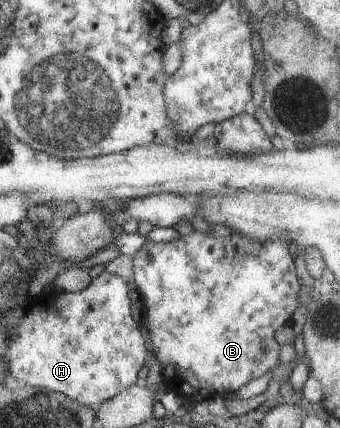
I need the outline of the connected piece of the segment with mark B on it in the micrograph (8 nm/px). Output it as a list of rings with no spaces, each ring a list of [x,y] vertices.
[[[210,225],[205,233],[194,230],[192,234],[179,235],[175,240],[168,243],[147,241],[133,254],[131,257],[132,279],[143,306],[141,322],[149,332],[153,355],[160,362],[160,374],[167,390],[176,392],[181,398],[185,398],[191,404],[199,403],[200,400],[203,401],[204,398],[207,399],[213,394],[224,398],[228,392],[235,392],[241,385],[248,383],[251,379],[260,377],[263,373],[276,366],[280,344],[275,341],[273,332],[282,324],[290,323],[291,314],[302,298],[302,291],[299,280],[295,275],[293,260],[291,260],[288,252],[289,246],[289,242],[284,240],[274,241],[273,243],[259,243],[246,239],[229,227]]]

